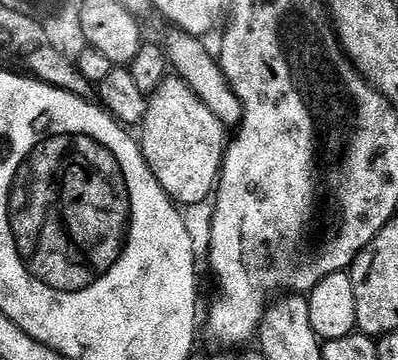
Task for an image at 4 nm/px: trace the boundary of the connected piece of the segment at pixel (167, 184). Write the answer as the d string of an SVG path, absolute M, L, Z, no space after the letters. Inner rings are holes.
M169 76L158 86L157 92L148 97L145 120L139 127L138 144L142 155L153 176L161 184L162 190L170 196L171 201L180 207L195 206L203 203L214 193L218 183L219 172L222 170L223 153L226 150L224 121L213 114L200 98L178 76Z

